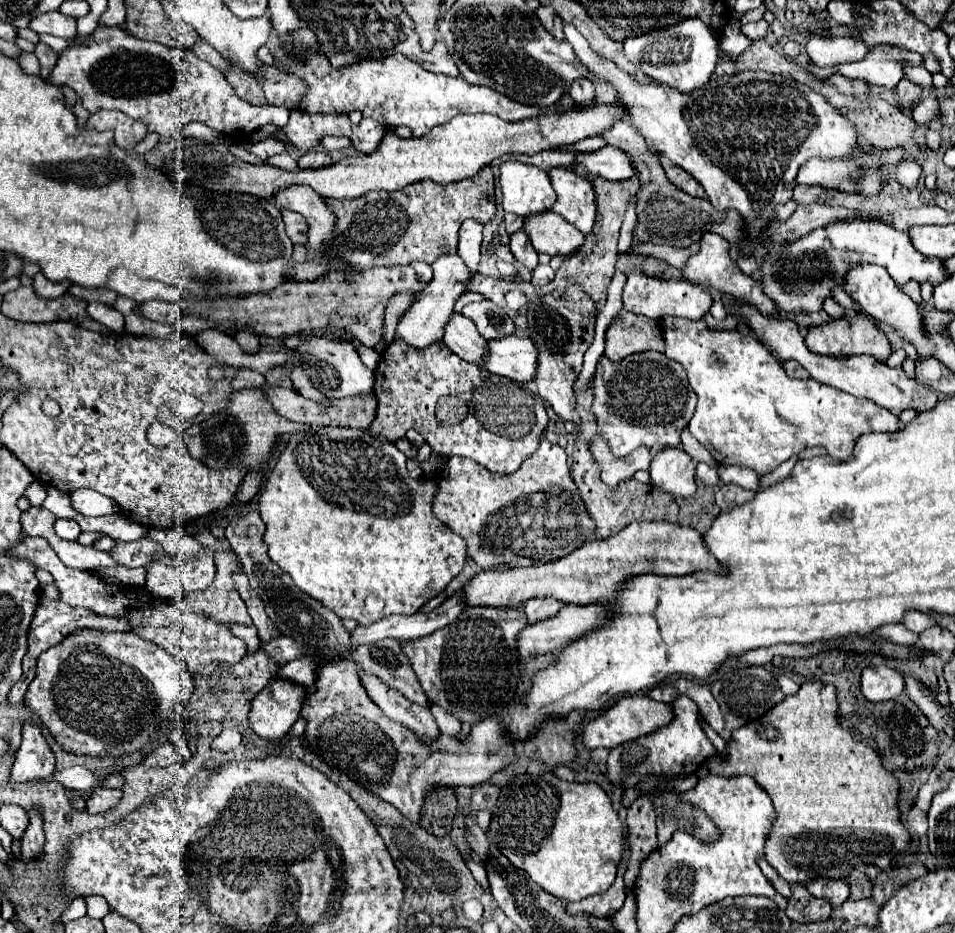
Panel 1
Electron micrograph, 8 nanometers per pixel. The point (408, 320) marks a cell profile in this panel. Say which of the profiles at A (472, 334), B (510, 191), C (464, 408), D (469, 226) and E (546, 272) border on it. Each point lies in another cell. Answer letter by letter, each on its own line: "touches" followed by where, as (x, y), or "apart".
A: touches (444, 327)
B: apart
C: touches (415, 346)
D: touches (465, 263)
E: apart

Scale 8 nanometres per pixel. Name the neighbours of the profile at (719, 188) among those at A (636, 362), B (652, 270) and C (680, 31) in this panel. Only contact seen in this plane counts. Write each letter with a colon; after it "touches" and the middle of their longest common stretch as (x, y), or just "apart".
A: apart
B: apart
C: touches (679, 90)

